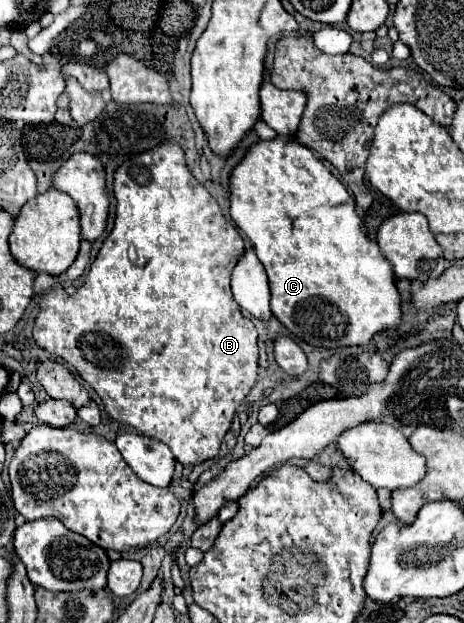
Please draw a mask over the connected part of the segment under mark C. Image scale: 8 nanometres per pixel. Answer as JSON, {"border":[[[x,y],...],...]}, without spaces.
{"border":[[[277,136],[275,140],[261,140],[259,144],[251,146],[247,156],[239,162],[239,166],[231,174],[231,218],[235,224],[249,236],[251,246],[255,248],[257,258],[267,270],[269,276],[269,286],[271,286],[271,312],[273,316],[297,338],[305,340],[311,346],[321,346],[321,348],[341,348],[341,346],[367,346],[377,332],[397,328],[401,324],[401,296],[397,292],[395,284],[395,274],[391,270],[391,264],[387,258],[383,258],[383,252],[379,250],[377,242],[371,242],[361,230],[361,219],[355,212],[355,200],[349,196],[345,186],[323,166],[321,160],[315,158],[315,154],[301,146],[295,138],[287,136]]]}

